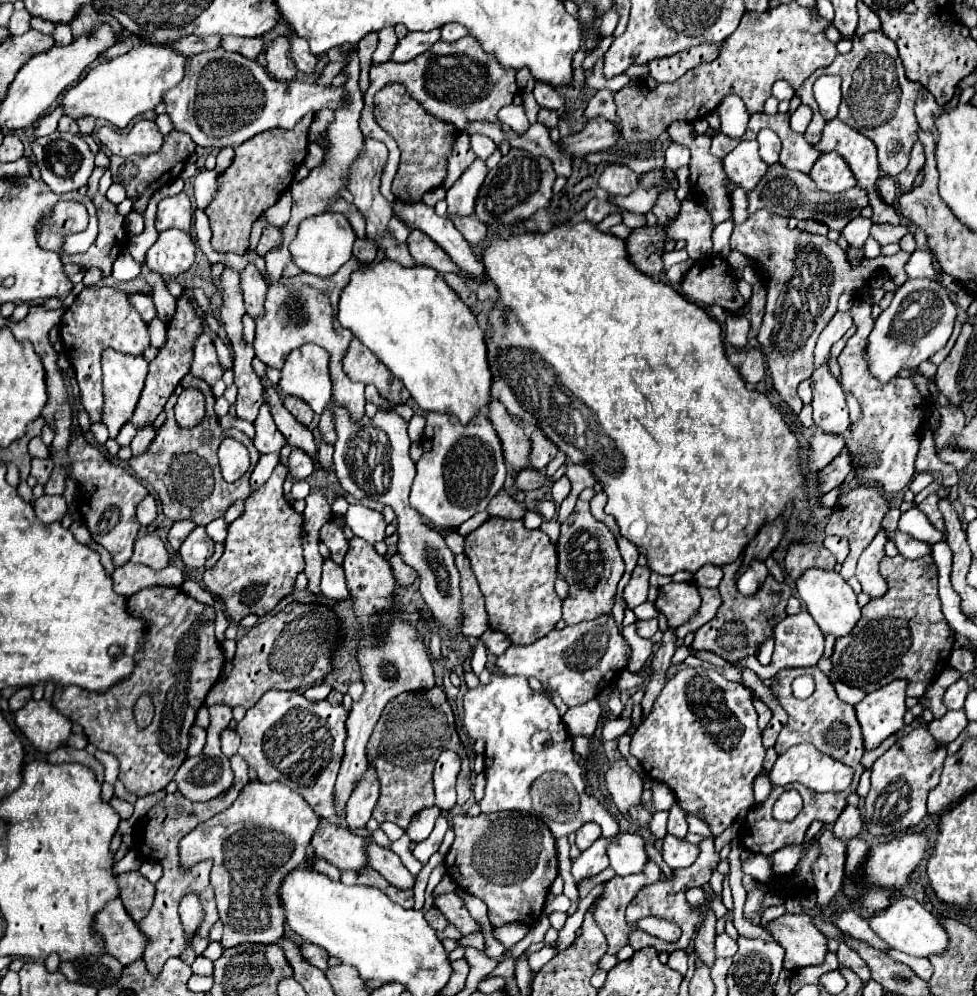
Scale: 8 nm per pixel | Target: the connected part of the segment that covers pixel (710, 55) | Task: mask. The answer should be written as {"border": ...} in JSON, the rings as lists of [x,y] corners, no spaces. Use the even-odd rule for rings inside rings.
{"border":[[[703,44],[667,58],[657,58],[655,62],[647,62],[649,76],[657,82],[675,82],[691,66],[697,66],[699,62],[711,62],[719,54],[719,46],[721,44]]]}

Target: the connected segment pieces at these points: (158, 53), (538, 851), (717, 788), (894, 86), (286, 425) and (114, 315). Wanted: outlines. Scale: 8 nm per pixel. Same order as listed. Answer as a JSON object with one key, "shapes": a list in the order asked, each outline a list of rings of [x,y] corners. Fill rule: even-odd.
{"shapes":[[[[139,44],[133,46],[127,54],[99,62],[95,68],[87,72],[87,76],[71,86],[61,100],[65,114],[71,118],[93,116],[103,118],[117,128],[125,128],[137,114],[147,110],[155,110],[163,102],[163,92],[175,88],[185,74],[185,56],[175,54],[171,46],[161,44]]],[[[495,812],[495,814],[479,814],[475,818],[471,816],[455,816],[452,819],[452,827],[455,832],[455,839],[451,850],[447,852],[445,856],[445,868],[447,868],[447,874],[453,878],[453,882],[463,888],[465,892],[481,898],[487,908],[489,908],[489,920],[493,926],[503,926],[503,924],[509,924],[509,922],[521,922],[521,924],[527,924],[527,926],[533,926],[539,918],[541,918],[541,912],[543,912],[543,902],[545,902],[545,896],[553,884],[553,880],[557,878],[557,850],[555,850],[555,838],[551,836],[549,828],[535,816],[529,816],[529,814],[523,814],[523,812]]],[[[681,668],[681,670],[677,670],[677,672],[665,682],[665,686],[663,686],[659,698],[655,700],[655,706],[653,706],[651,714],[647,714],[647,718],[637,726],[635,734],[631,736],[631,754],[641,762],[643,770],[645,770],[653,780],[667,784],[667,786],[675,792],[677,802],[681,804],[681,808],[683,808],[685,812],[693,812],[695,816],[703,818],[703,820],[709,824],[713,836],[719,836],[729,824],[735,822],[737,814],[739,814],[743,808],[749,808],[749,806],[755,804],[755,800],[753,800],[753,788],[751,788],[751,786],[753,786],[755,776],[763,770],[761,764],[763,764],[763,758],[765,758],[765,748],[763,748],[763,744],[761,744],[761,732],[757,730],[757,710],[755,710],[755,706],[753,706],[751,690],[745,688],[745,686],[741,686],[741,684],[737,684],[737,682],[727,680],[727,678],[725,678],[723,674],[719,674],[717,670],[707,670],[707,668]]],[[[881,30],[867,32],[863,36],[855,34],[855,36],[851,36],[851,42],[853,42],[851,52],[837,54],[829,66],[811,74],[811,78],[807,78],[807,82],[803,82],[803,88],[795,90],[795,96],[801,98],[801,104],[809,106],[813,112],[813,118],[805,130],[805,140],[809,144],[817,144],[821,138],[821,132],[825,128],[825,118],[819,114],[817,102],[811,96],[813,94],[811,92],[813,82],[821,74],[841,76],[841,80],[843,80],[843,102],[841,102],[841,110],[839,110],[837,118],[841,122],[849,124],[851,128],[855,128],[859,134],[867,136],[877,146],[881,172],[895,178],[897,174],[901,174],[907,168],[911,148],[917,142],[919,124],[915,120],[913,106],[915,106],[915,100],[917,100],[919,92],[923,90],[923,86],[917,82],[911,82],[905,76],[901,58],[897,54],[897,46]]],[[[267,388],[265,390],[265,398],[269,402],[269,408],[271,408],[271,414],[273,414],[273,420],[279,428],[279,432],[285,436],[285,440],[295,446],[295,448],[303,448],[307,454],[311,454],[311,458],[315,460],[317,458],[317,448],[315,448],[315,440],[313,440],[313,434],[307,426],[303,426],[301,422],[297,422],[283,406],[281,398],[279,398],[279,392],[275,388]]],[[[83,288],[71,308],[61,318],[59,334],[77,372],[77,382],[81,388],[81,400],[91,416],[91,422],[101,418],[103,392],[101,392],[101,352],[105,348],[115,348],[127,354],[141,354],[149,346],[147,324],[141,320],[139,312],[127,302],[127,294],[117,288]]]]}

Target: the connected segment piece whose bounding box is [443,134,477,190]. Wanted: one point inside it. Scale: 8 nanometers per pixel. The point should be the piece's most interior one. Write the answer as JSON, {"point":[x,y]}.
{"point":[462,156]}

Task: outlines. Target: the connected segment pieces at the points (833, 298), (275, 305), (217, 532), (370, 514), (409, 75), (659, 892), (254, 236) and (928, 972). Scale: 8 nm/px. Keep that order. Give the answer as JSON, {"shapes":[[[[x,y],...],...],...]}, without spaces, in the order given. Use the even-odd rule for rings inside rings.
{"shapes":[[[[757,210],[745,222],[735,224],[731,234],[731,248],[749,258],[753,256],[755,264],[765,276],[767,306],[757,340],[771,370],[773,386],[793,408],[793,412],[799,414],[803,402],[797,394],[797,386],[813,374],[815,342],[821,330],[833,318],[841,292],[847,290],[855,294],[879,268],[887,270],[893,282],[901,286],[907,280],[903,266],[909,260],[909,254],[897,252],[895,256],[877,256],[873,260],[865,258],[857,268],[851,268],[847,254],[837,246],[837,242],[831,242],[821,234],[807,234],[799,228],[789,230],[787,218],[771,214],[769,210]]],[[[351,258],[331,278],[317,278],[317,276],[311,276],[311,274],[283,278],[279,284],[269,286],[267,300],[265,300],[265,318],[255,320],[255,324],[257,324],[257,328],[255,328],[255,344],[253,344],[255,346],[255,354],[267,366],[281,368],[285,358],[287,358],[287,354],[293,348],[301,346],[303,342],[319,344],[331,354],[329,370],[331,370],[331,380],[333,381],[332,400],[319,421],[319,428],[323,432],[323,438],[329,444],[335,444],[335,438],[337,438],[332,406],[343,406],[351,414],[351,420],[357,420],[357,422],[365,414],[365,398],[363,398],[365,384],[351,382],[345,376],[345,372],[341,370],[341,360],[343,360],[343,356],[347,352],[347,346],[349,346],[353,334],[339,324],[339,320],[335,316],[335,308],[337,306],[333,306],[333,302],[337,304],[343,288],[347,286],[349,276],[355,270],[363,270],[363,268],[365,268],[363,262],[359,262],[357,258]],[[313,286],[319,286],[319,288],[313,288]]],[[[215,518],[213,522],[207,524],[207,534],[215,540],[215,542],[223,542],[227,536],[227,522],[223,518]]],[[[355,504],[349,506],[349,510],[345,512],[345,520],[347,526],[353,530],[353,534],[367,540],[369,544],[375,544],[385,538],[385,520],[381,512]]],[[[465,36],[451,44],[435,42],[435,46],[431,46],[431,50],[427,50],[427,54],[419,54],[419,58],[413,58],[411,62],[396,63],[388,60],[386,63],[376,64],[371,67],[369,78],[369,90],[363,96],[365,108],[361,112],[361,130],[367,138],[381,140],[389,150],[389,158],[383,166],[381,194],[389,200],[391,206],[395,202],[395,196],[391,192],[391,182],[393,182],[393,176],[395,176],[395,170],[399,164],[399,148],[397,148],[395,140],[387,132],[383,132],[383,128],[377,126],[377,122],[375,122],[375,106],[373,106],[375,92],[385,88],[387,84],[403,84],[405,92],[411,98],[415,98],[429,114],[433,114],[435,118],[441,118],[445,122],[451,122],[459,130],[463,130],[469,120],[497,122],[497,112],[503,106],[511,104],[513,96],[517,94],[515,70],[505,68],[505,76],[503,76],[503,66],[495,60],[493,54],[487,54],[481,48],[481,44],[471,36]]],[[[707,836],[699,842],[699,856],[696,861],[687,868],[681,868],[673,871],[673,877],[671,879],[662,878],[659,882],[651,884],[651,886],[645,886],[643,890],[639,890],[639,894],[635,896],[633,904],[627,906],[627,924],[631,928],[631,934],[629,934],[629,946],[633,946],[633,950],[641,950],[645,946],[653,946],[657,948],[657,952],[665,950],[665,952],[673,952],[673,950],[679,950],[679,948],[687,948],[689,940],[693,938],[697,926],[701,924],[701,918],[699,918],[699,910],[691,910],[691,904],[685,900],[685,890],[691,888],[691,886],[703,886],[705,882],[709,882],[711,878],[711,870],[717,866],[719,862],[719,856],[715,854],[715,848],[713,848],[713,836]],[[641,916],[663,916],[667,918],[667,922],[675,922],[683,934],[679,940],[675,942],[663,942],[661,938],[655,938],[643,930],[635,930],[635,924],[641,920]]],[[[261,217],[253,223],[249,239],[249,250],[251,250],[252,252],[255,252],[255,249],[262,235],[262,231],[266,226],[268,226],[268,223]]],[[[887,950],[887,956],[891,956],[897,962],[903,962],[905,966],[909,966],[923,980],[929,980],[933,976],[933,966],[931,966],[931,962],[927,958],[915,958],[915,956],[903,954],[899,950]]]]}

